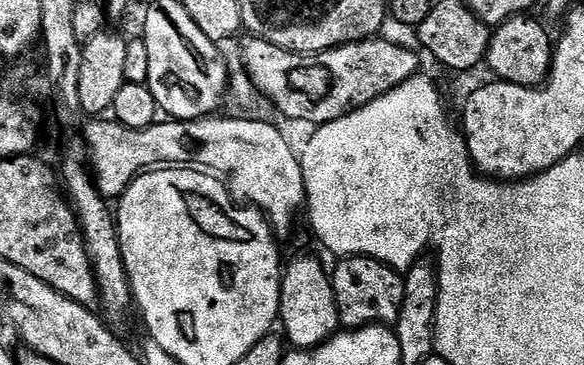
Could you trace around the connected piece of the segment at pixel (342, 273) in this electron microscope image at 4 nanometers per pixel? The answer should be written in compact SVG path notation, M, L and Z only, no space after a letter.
M359 254L343 257L339 262L342 263L332 270L330 280L336 298L339 323L346 328L394 323L398 319L403 296L403 275L393 265Z

